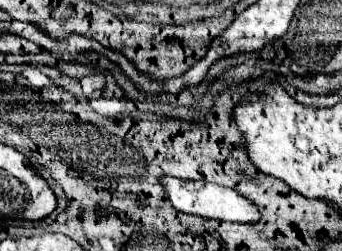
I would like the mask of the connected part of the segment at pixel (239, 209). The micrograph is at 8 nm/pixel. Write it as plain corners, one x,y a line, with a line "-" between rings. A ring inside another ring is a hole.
162,178
162,184
166,186
168,198
178,212
194,214
194,216
202,216
202,218
224,220
224,222
238,222
238,224
260,222
258,206
232,188
218,186
218,184
204,184
204,182
186,182
186,180
178,180
178,178

